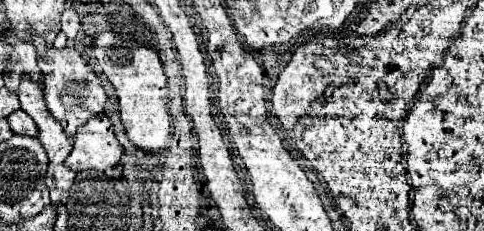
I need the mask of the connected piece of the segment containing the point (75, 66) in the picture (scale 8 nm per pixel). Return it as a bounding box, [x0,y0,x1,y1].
[34,37,106,135]

